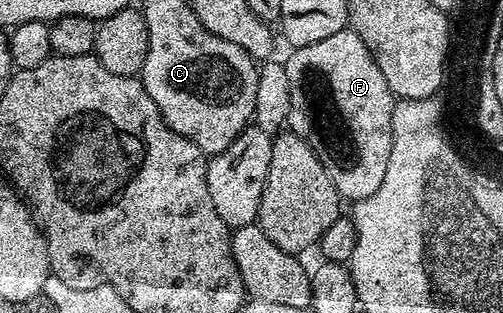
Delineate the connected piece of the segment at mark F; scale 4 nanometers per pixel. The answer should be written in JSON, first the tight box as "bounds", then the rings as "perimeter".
{"bounds":[284,29,395,201],"perimeter":[[[346,29],[315,41],[315,45],[298,47],[288,52],[289,59],[284,60],[287,77],[291,77],[291,109],[289,110],[288,130],[295,132],[323,161],[329,176],[342,200],[356,201],[371,197],[387,173],[387,161],[391,161],[391,117],[395,96],[387,85],[379,65],[371,57],[367,45],[353,30]]]}

